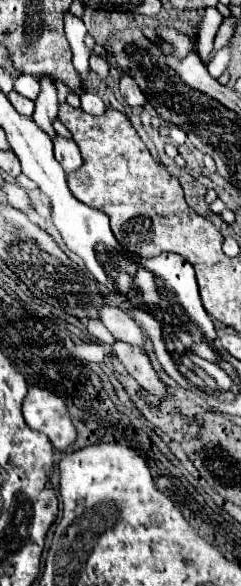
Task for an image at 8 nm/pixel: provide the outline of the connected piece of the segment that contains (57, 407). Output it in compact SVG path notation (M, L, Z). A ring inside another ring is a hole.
M29 386L29 392L23 398L23 418L33 430L47 434L53 448L61 452L75 442L77 432L65 402L47 388Z

